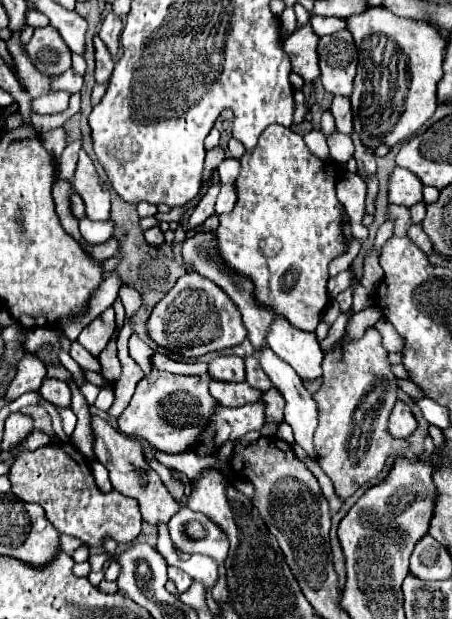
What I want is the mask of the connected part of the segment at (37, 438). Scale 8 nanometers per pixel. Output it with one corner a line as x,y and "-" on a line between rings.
32,431
22,443
20,443
20,449
26,449
26,451
34,451
38,447
44,447
50,443
50,437
40,433
40,431

